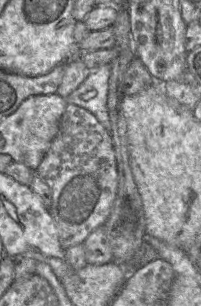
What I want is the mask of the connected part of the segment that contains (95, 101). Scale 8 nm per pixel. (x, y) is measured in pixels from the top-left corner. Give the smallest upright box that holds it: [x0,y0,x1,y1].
[65,65,111,132]

